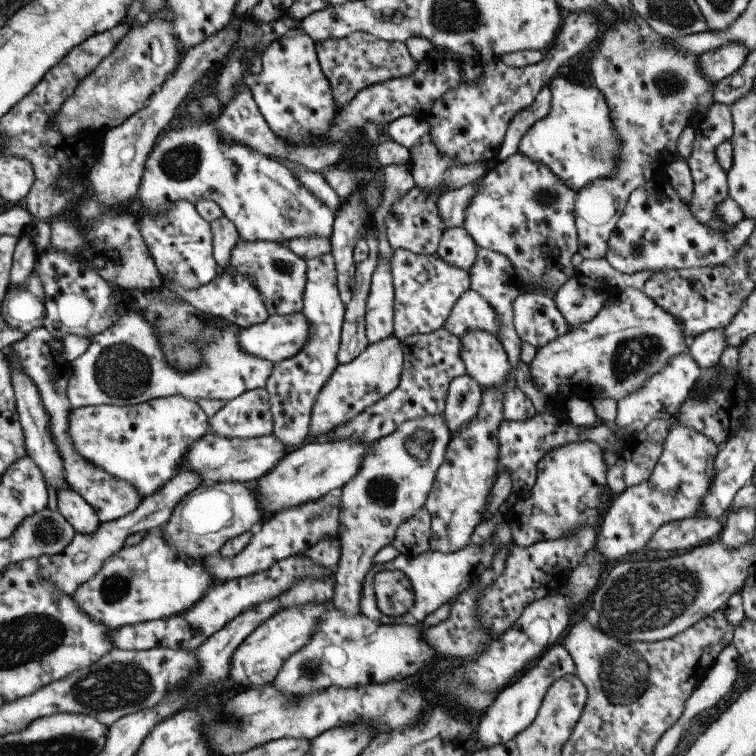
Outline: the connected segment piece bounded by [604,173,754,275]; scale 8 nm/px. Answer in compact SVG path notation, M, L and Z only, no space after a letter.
M657 173L629 194L621 216L609 234L604 259L611 268L628 275L647 270L660 273L689 268L713 268L735 258L737 250L747 242L753 228L754 220L742 219L725 230L725 234L713 232L695 220L688 204L680 200L667 176Z

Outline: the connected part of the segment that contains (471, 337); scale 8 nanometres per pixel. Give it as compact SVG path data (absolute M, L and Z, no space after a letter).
M481 330L465 332L460 337L459 357L465 373L480 390L501 388L509 378L509 360L498 338Z

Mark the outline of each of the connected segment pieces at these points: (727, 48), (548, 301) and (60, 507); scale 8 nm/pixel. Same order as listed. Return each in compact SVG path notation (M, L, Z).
M729 42L721 48L699 54L697 56L699 72L703 74L703 78L707 78L711 84L714 84L735 72L745 62L747 52L745 46L737 42Z
M523 292L511 302L512 324L522 342L539 348L570 329L552 298Z
M63 485L56 492L57 511L69 522L74 533L93 534L100 521L96 512L76 492Z

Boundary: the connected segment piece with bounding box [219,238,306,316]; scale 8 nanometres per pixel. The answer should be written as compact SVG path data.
M238 239L231 250L229 262L219 274L243 274L261 294L267 315L291 315L302 308L302 296L306 282L306 264L295 256L285 244L265 241L245 242Z

